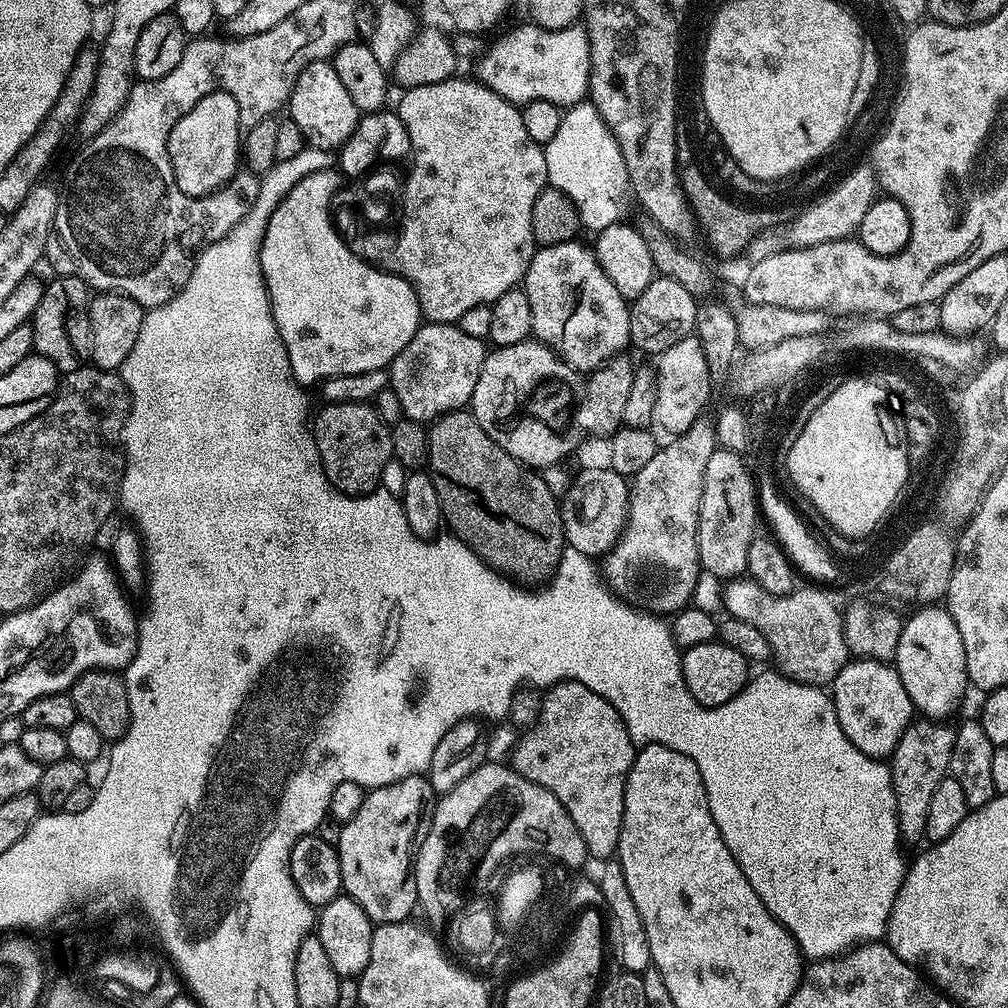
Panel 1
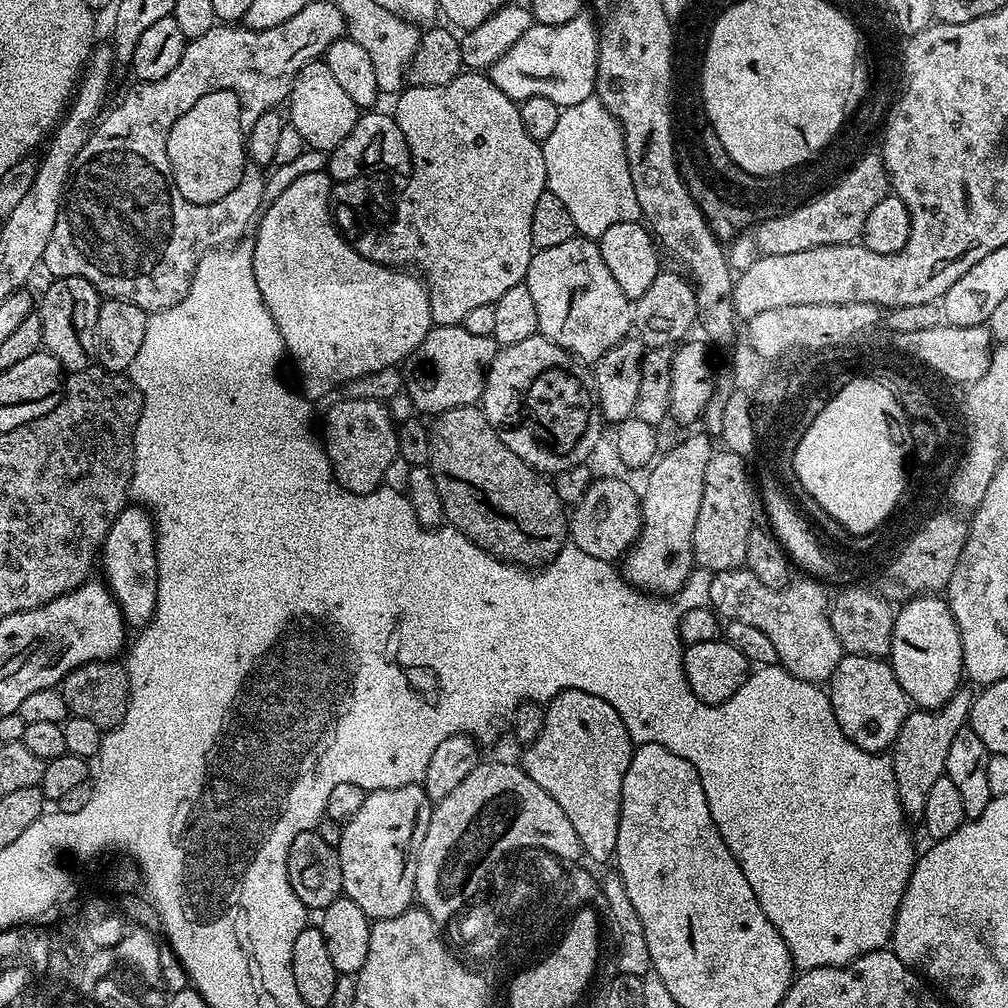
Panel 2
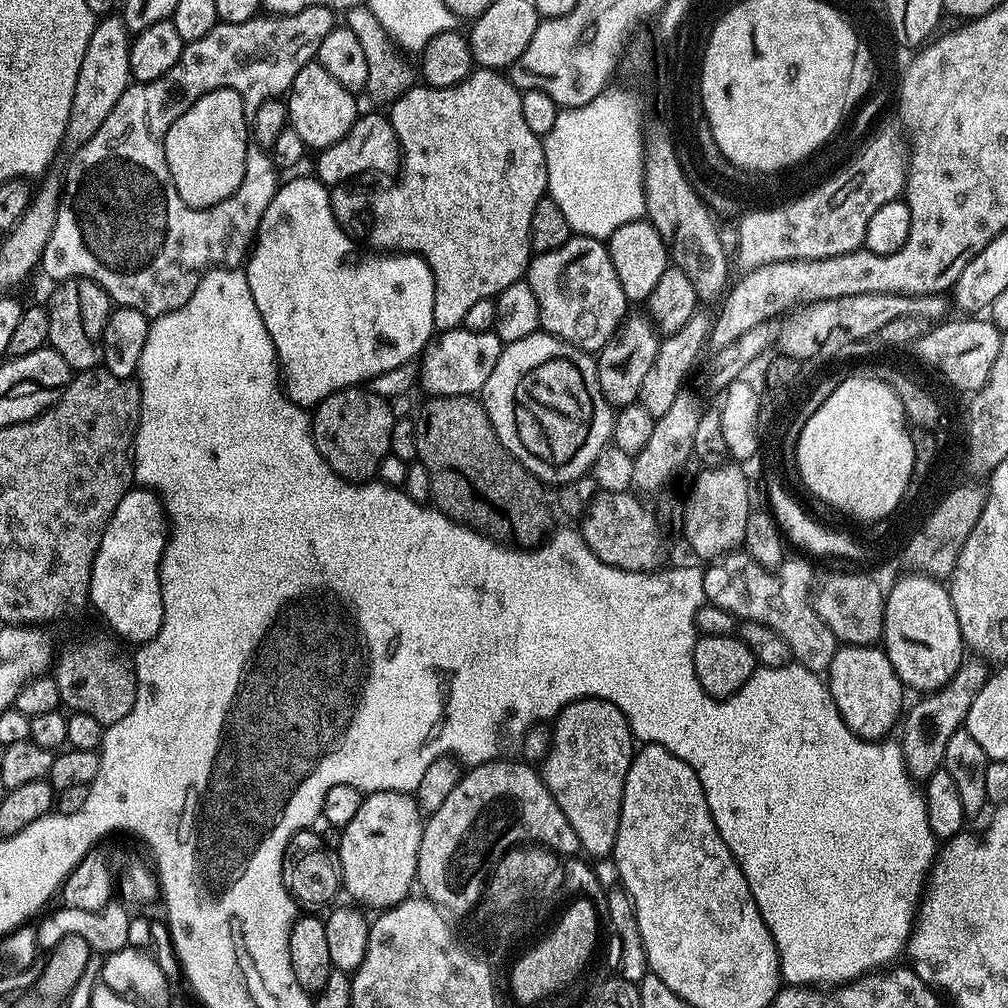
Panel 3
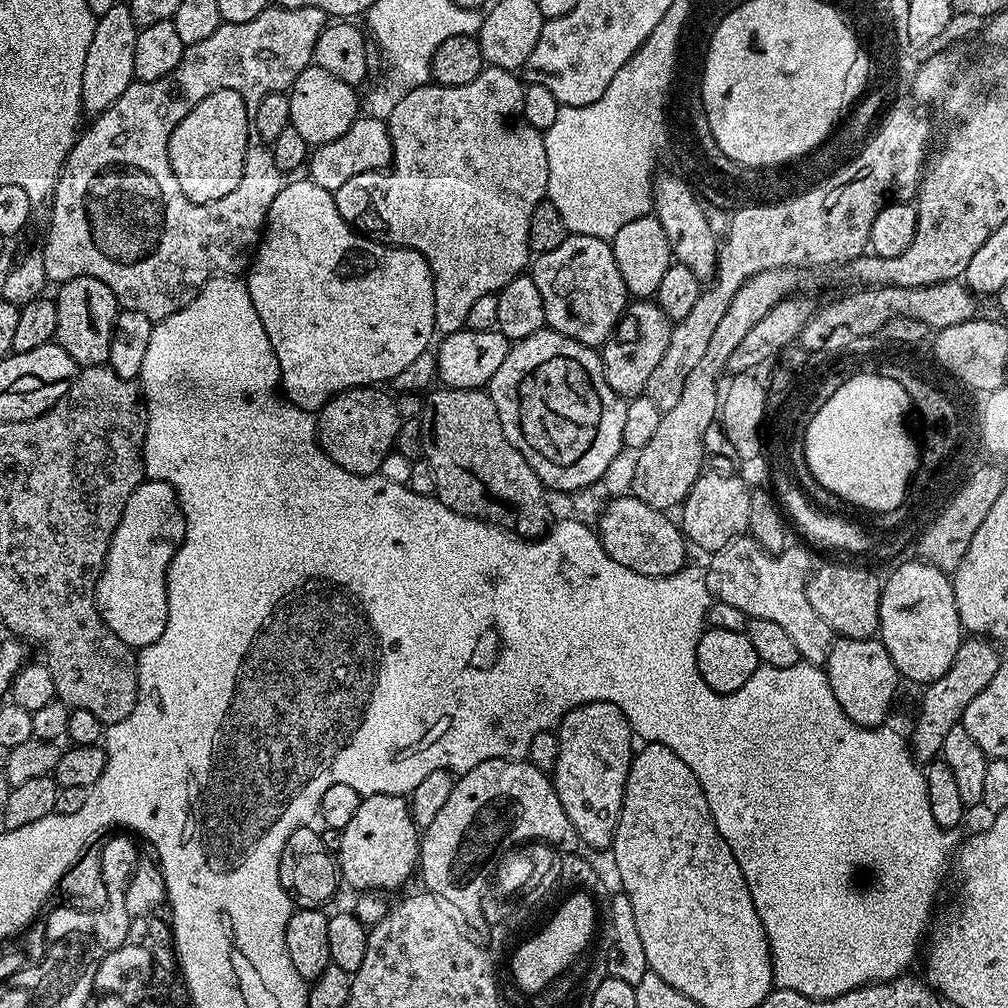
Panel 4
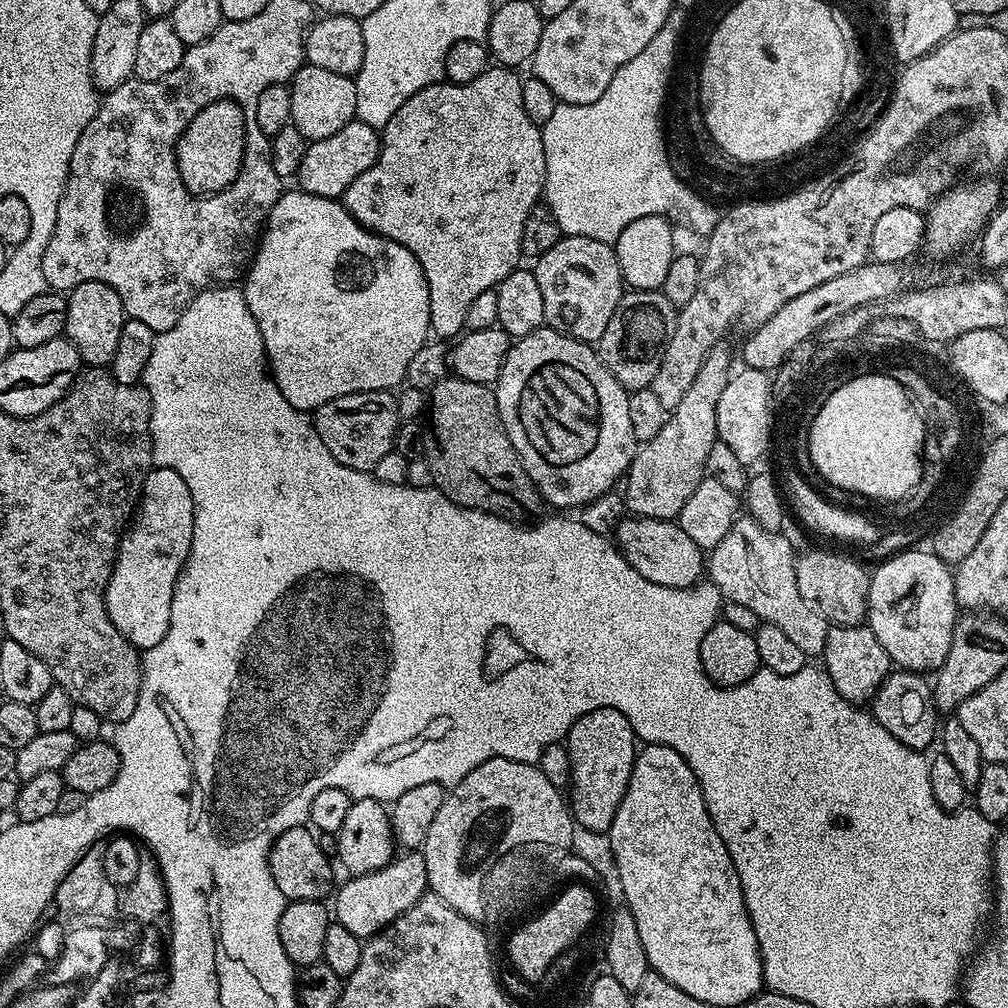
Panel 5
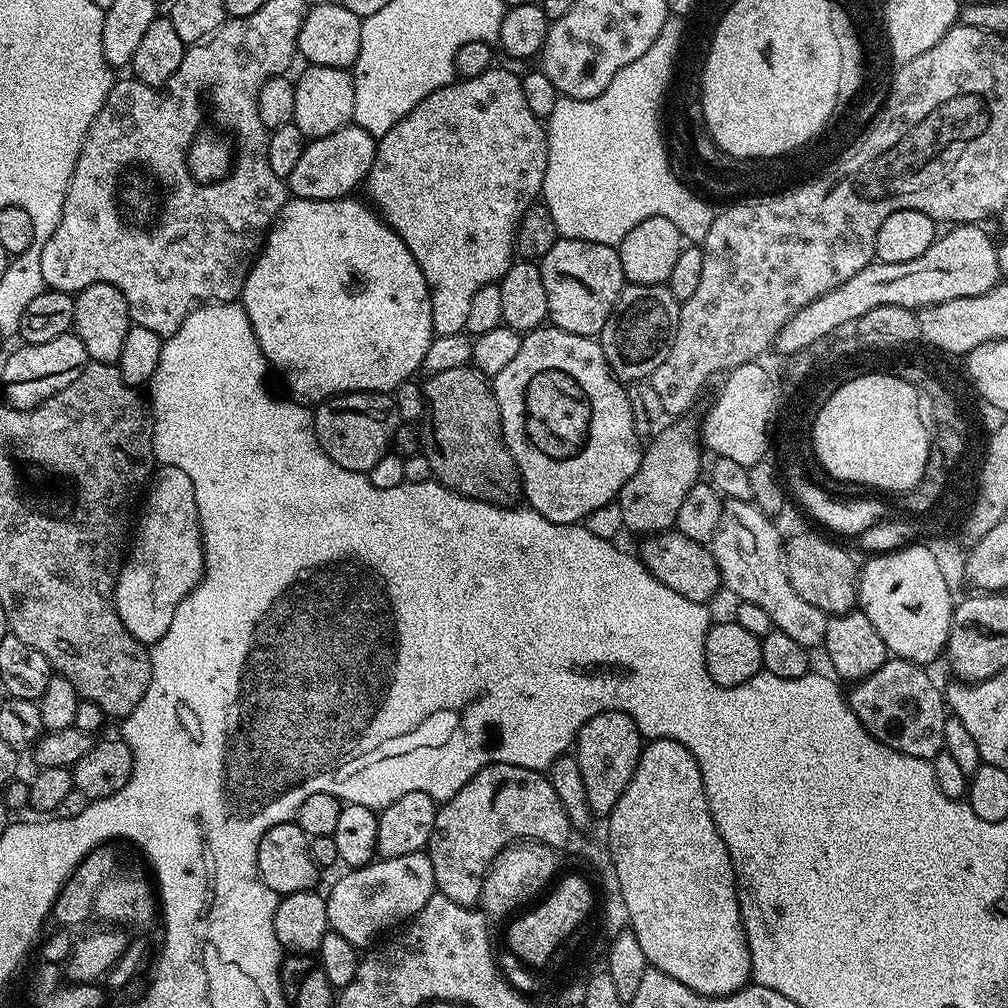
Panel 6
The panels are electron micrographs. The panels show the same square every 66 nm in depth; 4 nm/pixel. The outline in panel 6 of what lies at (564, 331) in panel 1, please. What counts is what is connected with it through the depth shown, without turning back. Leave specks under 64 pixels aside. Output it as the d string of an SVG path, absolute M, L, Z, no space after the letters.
M557 240L550 254L539 261L542 282L546 285L548 320L555 327L579 336L599 337L614 302L626 287L620 253L613 245L585 240Z

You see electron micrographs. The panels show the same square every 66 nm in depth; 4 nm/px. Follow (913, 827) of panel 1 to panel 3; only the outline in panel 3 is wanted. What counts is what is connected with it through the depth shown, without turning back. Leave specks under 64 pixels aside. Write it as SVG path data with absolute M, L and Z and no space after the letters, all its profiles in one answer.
M965 659L954 674L954 678L946 682L946 686L942 686L937 692L921 695L920 701L912 709L911 707L907 709L902 720L904 733L898 736L898 743L904 755L904 765L913 781L926 782L939 768L943 768L946 742L950 742L950 734L957 732L963 725L978 690L986 686L989 675L989 665L983 659Z

